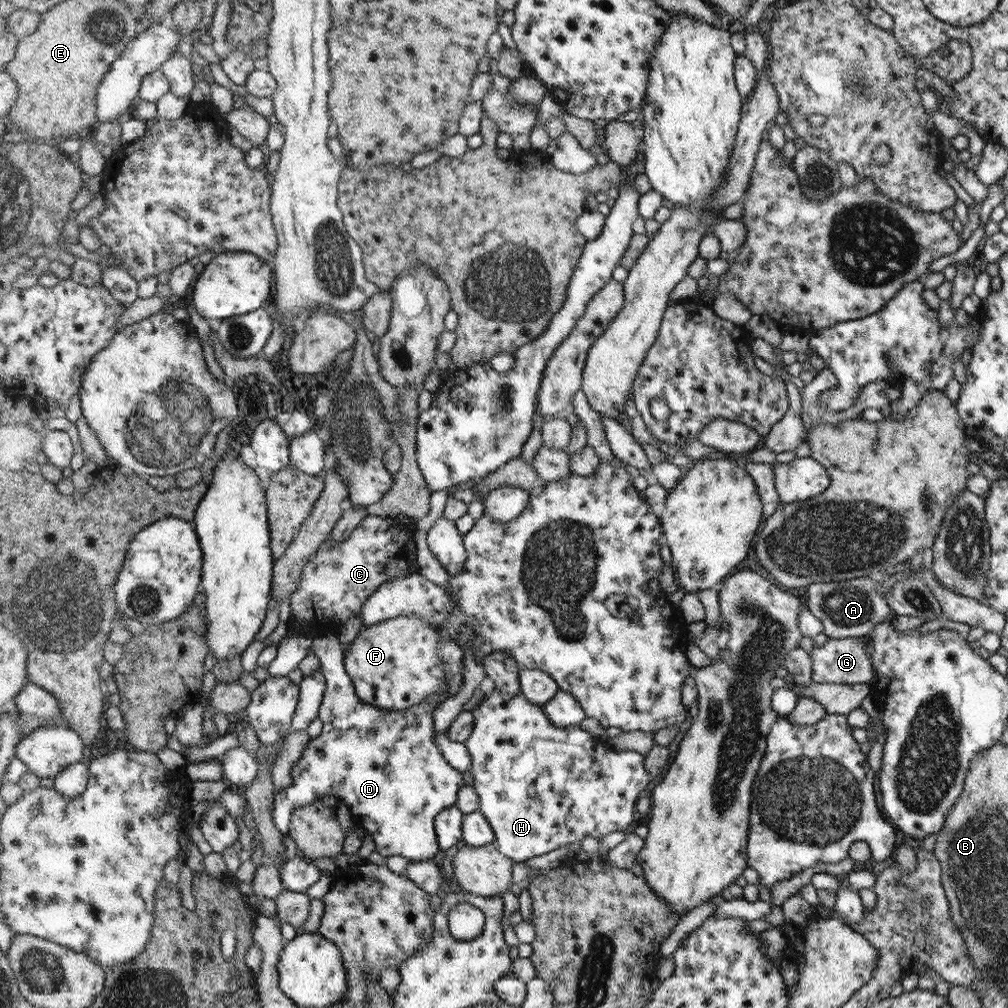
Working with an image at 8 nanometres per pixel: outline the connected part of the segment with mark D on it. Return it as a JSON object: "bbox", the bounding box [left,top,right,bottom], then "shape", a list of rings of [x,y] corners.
{"bbox":[273,633,464,862],"shape":[[[324,633],[312,637],[312,652],[319,658],[320,670],[325,678],[325,691],[319,706],[319,718],[323,722],[322,734],[310,740],[302,756],[291,770],[291,783],[281,788],[274,797],[273,821],[284,835],[288,834],[292,813],[296,807],[317,801],[323,796],[335,796],[345,804],[357,821],[357,826],[368,831],[375,842],[375,851],[383,857],[404,856],[409,862],[433,860],[439,851],[438,835],[435,833],[435,818],[444,809],[455,804],[459,790],[464,786],[462,773],[450,766],[435,743],[436,731],[432,712],[450,696],[458,694],[463,683],[462,656],[464,647],[452,641],[447,634],[441,636],[439,654],[451,684],[441,694],[435,694],[411,708],[388,711],[362,702],[355,691],[351,675],[344,666],[344,646],[337,633]]]}

